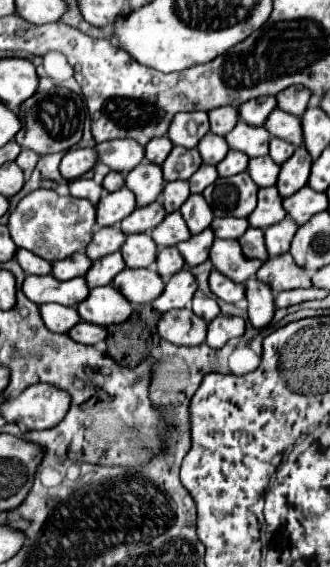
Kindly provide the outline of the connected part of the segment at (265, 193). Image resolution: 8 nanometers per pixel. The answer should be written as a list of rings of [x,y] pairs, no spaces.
[[[267,187],[267,189],[259,189],[259,203],[255,207],[255,211],[247,217],[251,227],[261,227],[267,229],[273,223],[279,223],[281,219],[287,217],[287,211],[281,205],[281,195],[277,191],[277,187]]]

